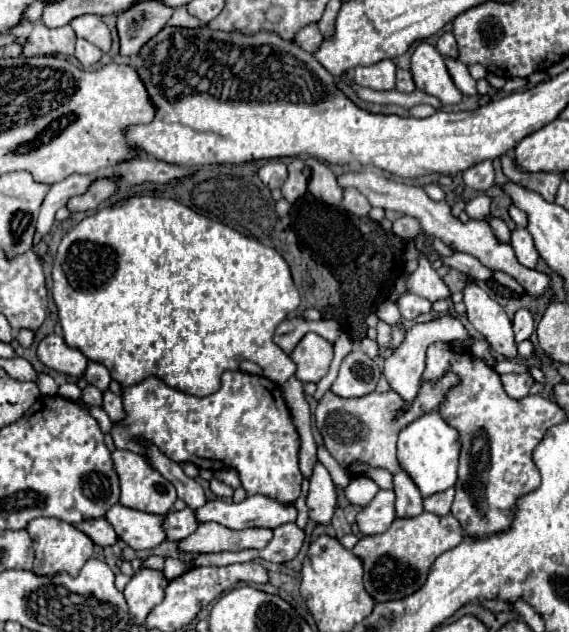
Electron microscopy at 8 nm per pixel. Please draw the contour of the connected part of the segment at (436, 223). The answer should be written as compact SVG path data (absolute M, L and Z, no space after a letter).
M348 172L348 174L342 174L338 176L338 182L342 188L358 188L368 200L372 206L380 206L384 210L396 210L396 212L402 212L406 216L412 216L420 222L424 234L430 238L430 240L442 240L446 246L454 248L456 252L466 252L466 254L472 254L474 258L478 258L486 268L490 268L492 272L506 272L510 276L514 276L522 286L524 290L532 296L532 298L542 298L548 290L550 290L550 276L546 276L544 272L538 272L534 268L526 268L518 262L516 254L514 254L514 248L510 242L500 242L496 238L496 234L492 232L490 224L486 220L474 220L470 218L468 222L462 222L460 218L456 218L452 214L452 208L446 200L430 200L428 194L418 188L418 186L410 186L410 184L402 184L402 182L396 182L396 180L388 180L380 174L372 174L372 172Z

